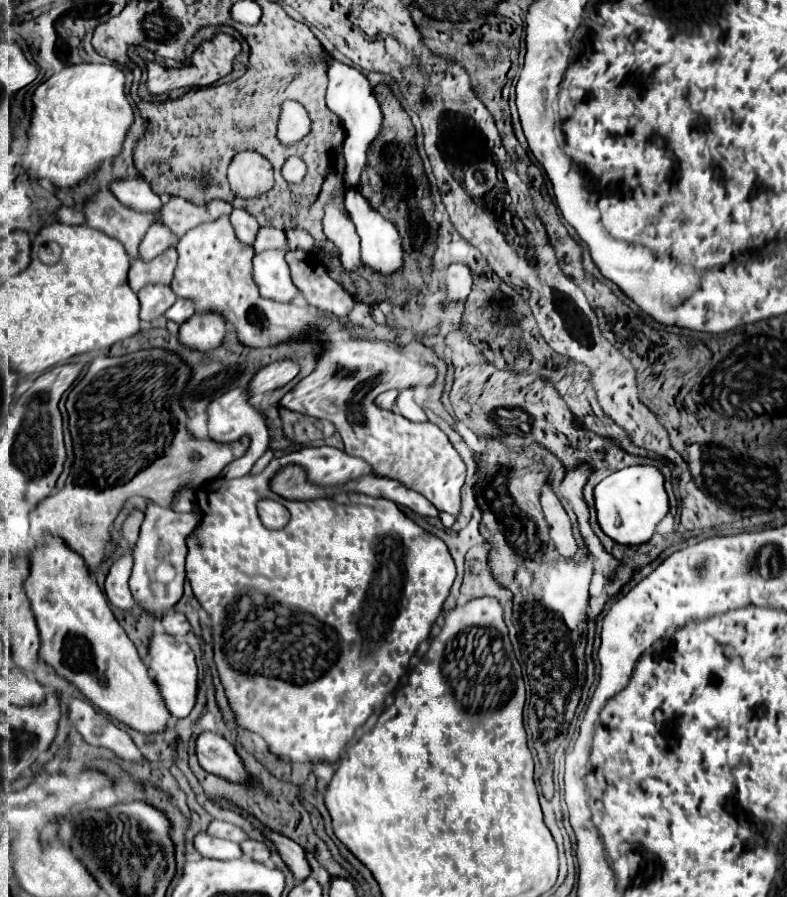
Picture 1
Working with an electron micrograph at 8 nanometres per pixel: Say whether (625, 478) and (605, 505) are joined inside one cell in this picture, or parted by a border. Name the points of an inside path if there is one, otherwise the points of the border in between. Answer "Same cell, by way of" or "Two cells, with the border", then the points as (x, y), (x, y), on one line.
Same cell, by way of (616, 492)

